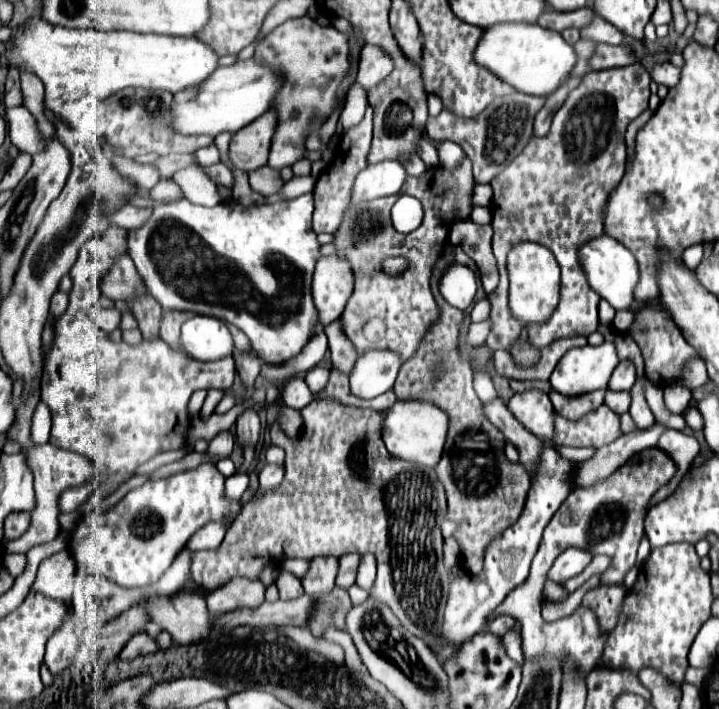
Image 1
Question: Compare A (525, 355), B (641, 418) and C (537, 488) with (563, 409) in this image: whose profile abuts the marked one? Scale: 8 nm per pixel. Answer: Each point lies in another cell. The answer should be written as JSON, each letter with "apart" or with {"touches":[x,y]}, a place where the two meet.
{"A":"apart","B":"apart","C":"apart"}

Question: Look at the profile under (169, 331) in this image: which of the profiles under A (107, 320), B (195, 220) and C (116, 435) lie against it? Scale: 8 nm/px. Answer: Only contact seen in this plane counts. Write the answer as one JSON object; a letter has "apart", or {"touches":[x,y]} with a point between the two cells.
{"A":"apart","B":{"touches":[173,309]},"C":{"touches":[167,343]}}

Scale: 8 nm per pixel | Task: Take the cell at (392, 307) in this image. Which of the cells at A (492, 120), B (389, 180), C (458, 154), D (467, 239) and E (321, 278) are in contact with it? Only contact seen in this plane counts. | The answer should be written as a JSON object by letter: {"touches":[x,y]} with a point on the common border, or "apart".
{"A":{"touches":[471,169]},"B":{"touches":[375,198]},"C":{"touches":[455,168]},"D":{"touches":[448,233]},"E":{"touches":[353,281]}}

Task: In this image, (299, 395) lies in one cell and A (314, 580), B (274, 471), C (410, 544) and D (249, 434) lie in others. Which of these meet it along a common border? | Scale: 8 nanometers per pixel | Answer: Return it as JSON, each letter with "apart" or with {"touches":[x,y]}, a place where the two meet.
{"A":"apart","B":"apart","C":{"touches":[307,404]},"D":"apart"}

